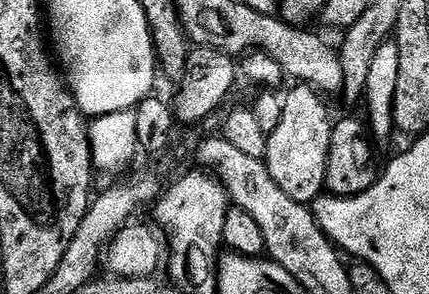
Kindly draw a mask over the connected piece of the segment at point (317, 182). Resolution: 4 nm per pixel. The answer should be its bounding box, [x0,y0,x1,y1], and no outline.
[264,87,332,205]

